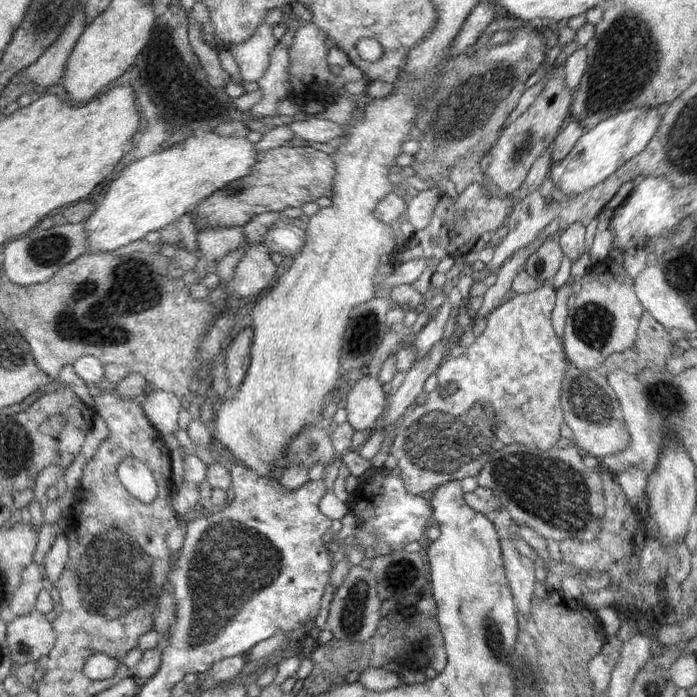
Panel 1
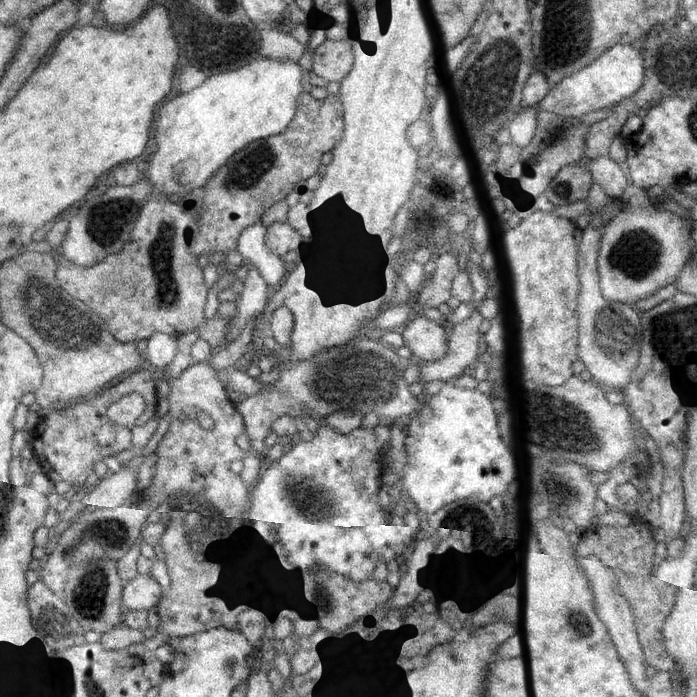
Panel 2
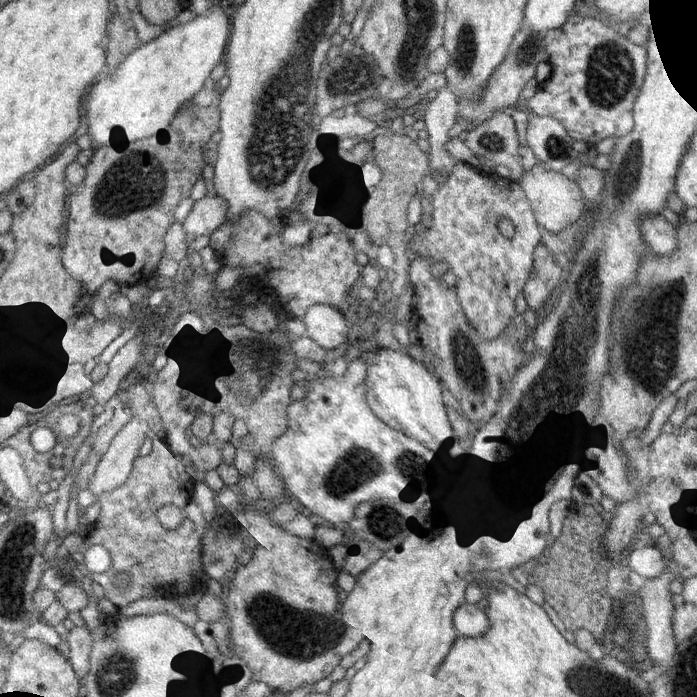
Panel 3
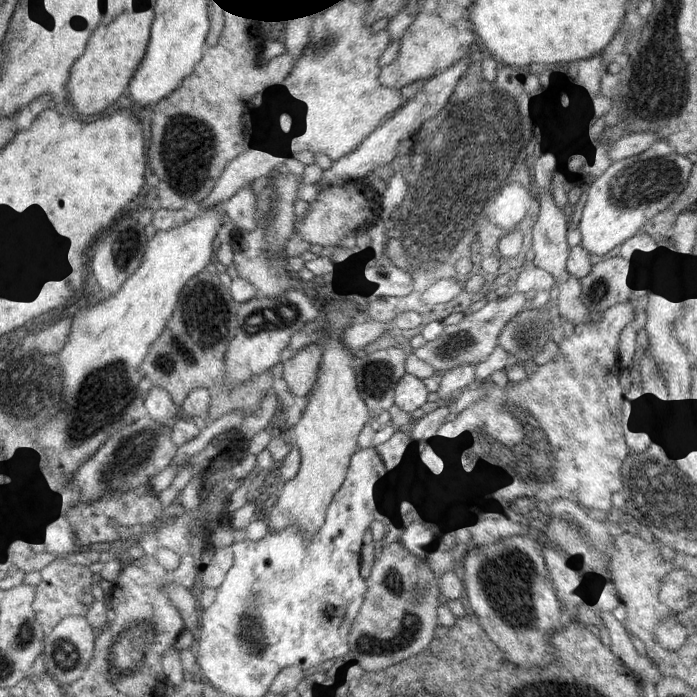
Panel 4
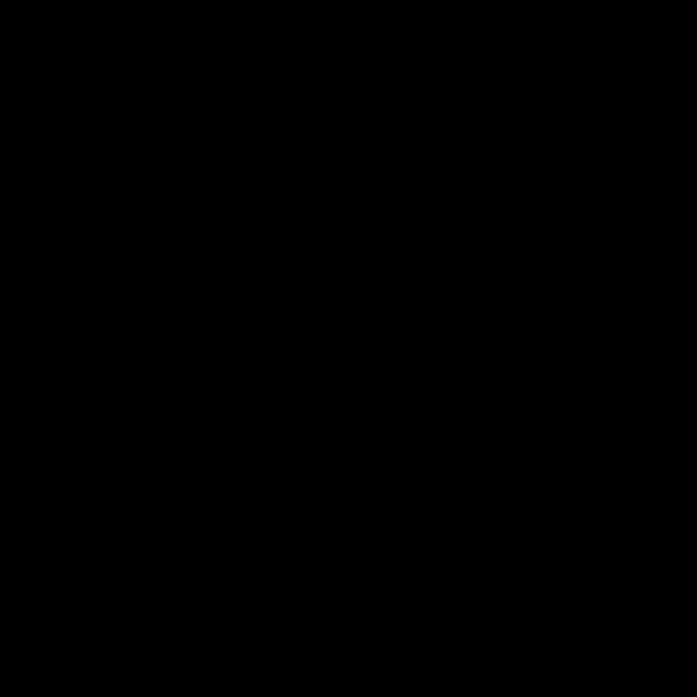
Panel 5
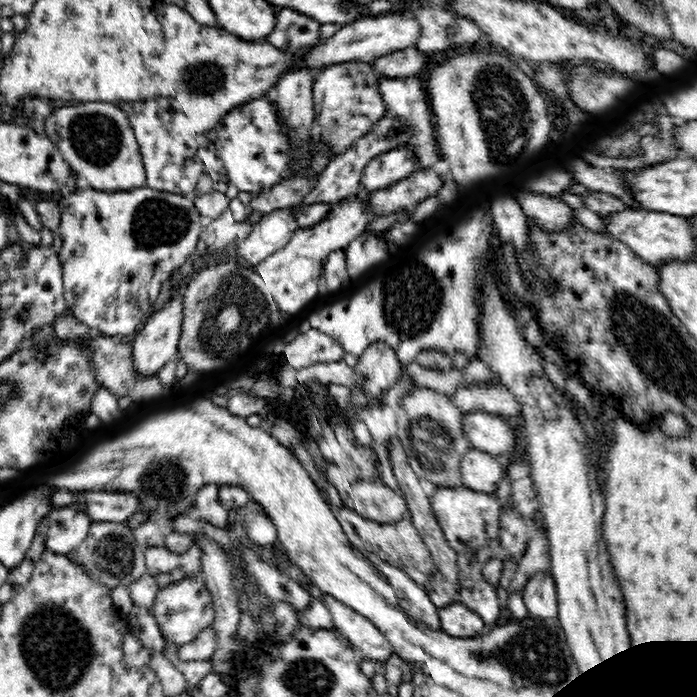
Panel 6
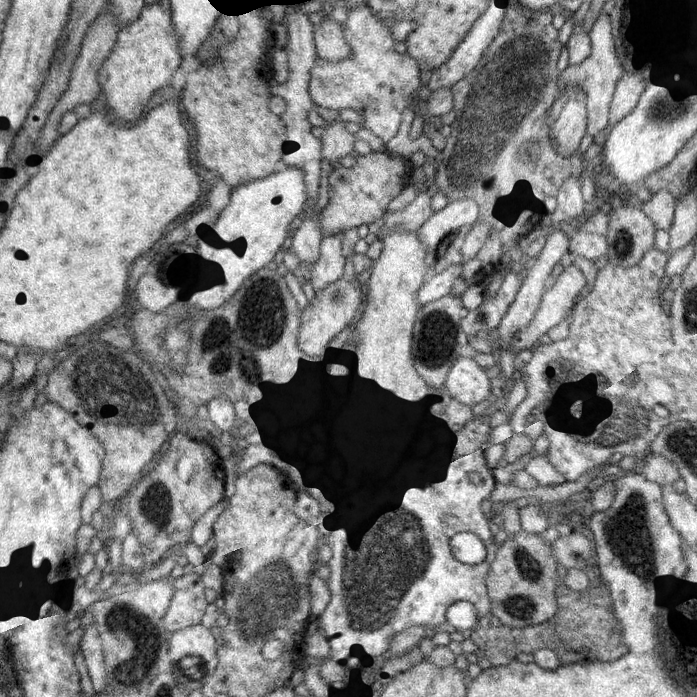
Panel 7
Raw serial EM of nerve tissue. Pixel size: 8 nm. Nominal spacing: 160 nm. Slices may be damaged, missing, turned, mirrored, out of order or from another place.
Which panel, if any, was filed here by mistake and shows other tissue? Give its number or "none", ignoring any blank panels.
6

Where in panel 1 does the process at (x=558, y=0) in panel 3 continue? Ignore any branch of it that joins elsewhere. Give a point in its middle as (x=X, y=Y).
(x=602, y=152)

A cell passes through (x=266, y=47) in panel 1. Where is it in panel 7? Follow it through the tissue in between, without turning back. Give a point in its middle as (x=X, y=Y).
(x=376, y=82)

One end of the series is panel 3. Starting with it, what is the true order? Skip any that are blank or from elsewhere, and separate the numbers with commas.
3, 2, 1, 7, 4

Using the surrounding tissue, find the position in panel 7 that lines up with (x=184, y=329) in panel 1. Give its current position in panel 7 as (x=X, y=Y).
(x=292, y=365)

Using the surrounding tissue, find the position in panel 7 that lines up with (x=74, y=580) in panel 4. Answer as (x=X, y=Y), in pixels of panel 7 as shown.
(x=192, y=582)

